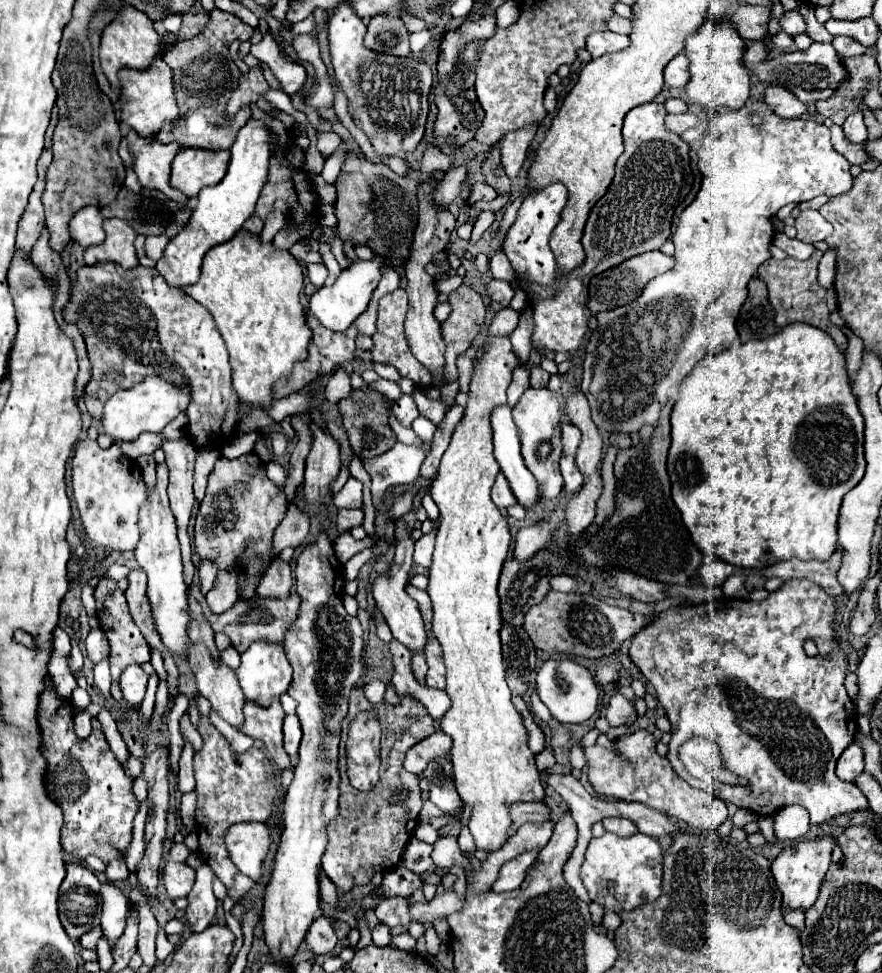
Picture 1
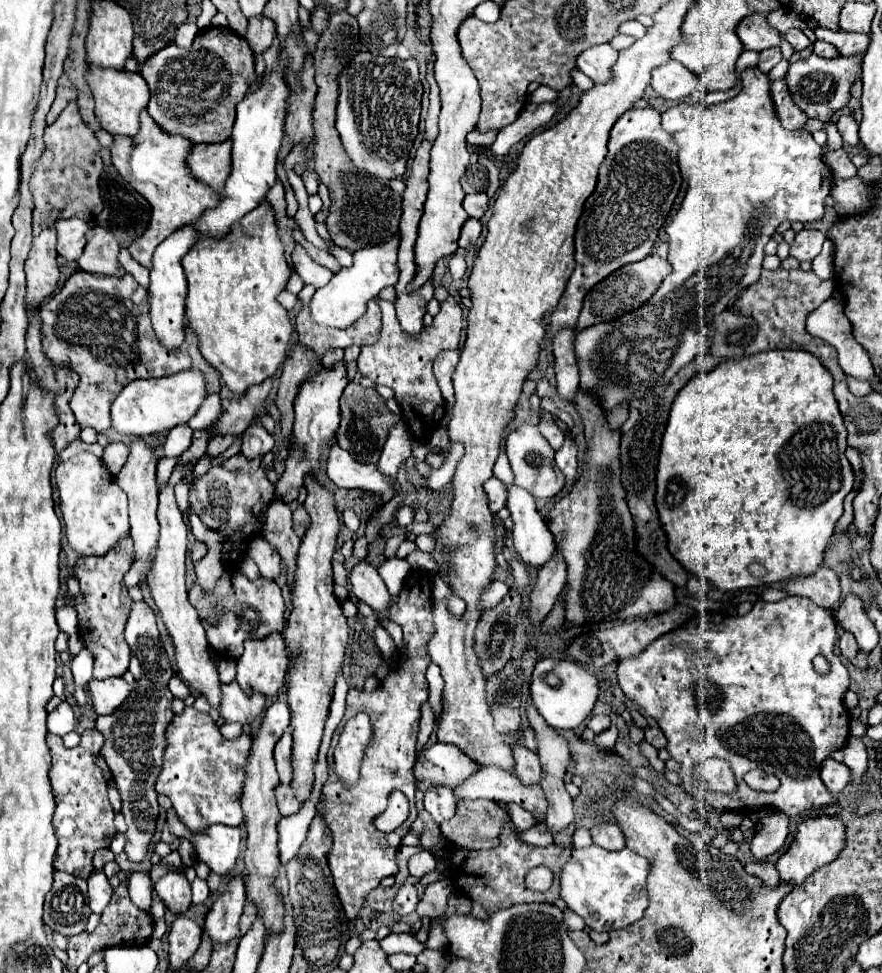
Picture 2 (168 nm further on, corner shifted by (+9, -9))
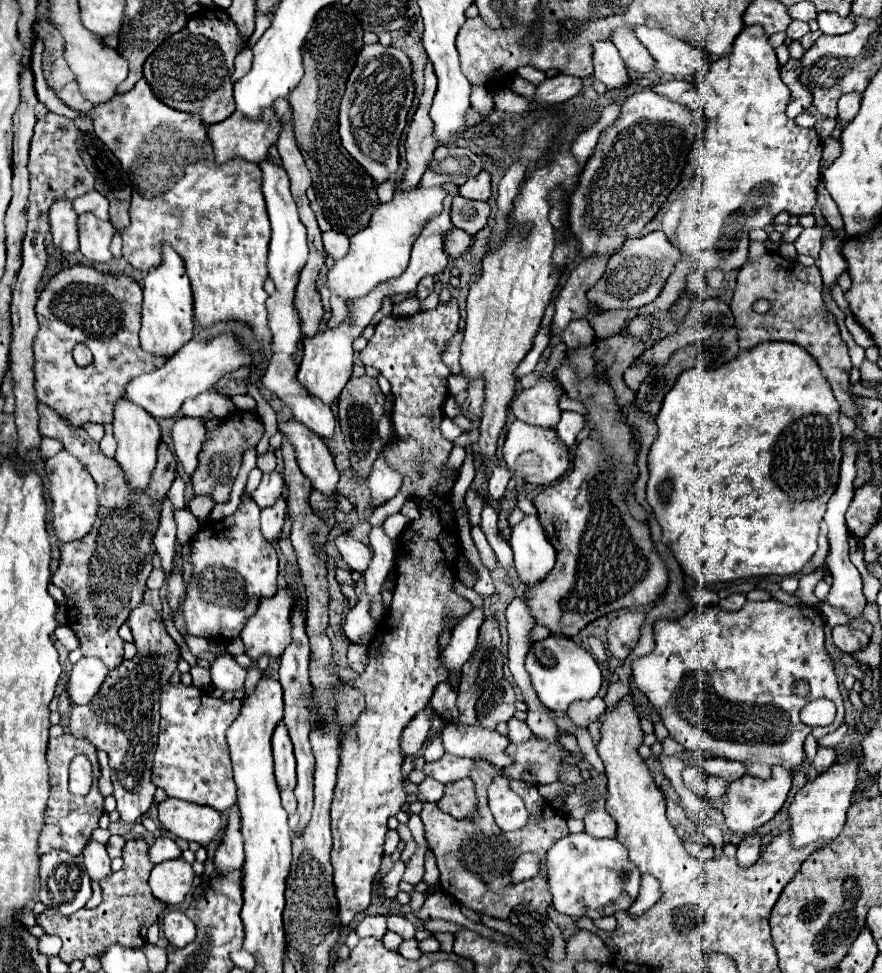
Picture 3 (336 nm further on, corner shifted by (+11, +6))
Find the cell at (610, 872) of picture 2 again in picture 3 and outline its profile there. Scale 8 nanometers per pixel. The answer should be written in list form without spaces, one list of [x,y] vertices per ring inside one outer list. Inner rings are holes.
[[[585,832],[569,834],[549,848],[545,866],[553,908],[573,920],[581,916],[591,920],[613,916],[619,910],[627,910],[639,894],[641,872],[629,862],[627,848],[617,838],[599,840]]]

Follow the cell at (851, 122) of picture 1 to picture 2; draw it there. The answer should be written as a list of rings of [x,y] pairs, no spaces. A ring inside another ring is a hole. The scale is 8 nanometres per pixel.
[[[849,115],[839,117],[837,129],[839,129],[839,133],[843,135],[843,141],[845,141],[847,145],[859,145],[859,141],[861,141],[861,139],[859,139],[859,125],[855,123],[853,117],[849,117]]]

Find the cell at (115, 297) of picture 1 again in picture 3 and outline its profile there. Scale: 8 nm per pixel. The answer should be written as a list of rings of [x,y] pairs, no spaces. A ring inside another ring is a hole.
[[[73,266],[73,268],[65,268],[61,270],[55,278],[51,278],[51,282],[47,284],[47,288],[41,292],[39,300],[37,300],[37,320],[39,320],[39,334],[35,338],[35,388],[37,388],[37,398],[39,402],[47,404],[49,408],[53,408],[57,414],[61,414],[65,420],[69,420],[73,426],[83,426],[87,422],[97,422],[97,424],[109,424],[113,420],[113,406],[115,402],[125,394],[125,384],[129,380],[133,380],[135,376],[139,374],[145,374],[145,372],[151,372],[151,370],[157,370],[159,366],[165,364],[163,358],[157,358],[157,356],[151,356],[147,352],[141,350],[141,344],[139,344],[139,328],[141,328],[141,288],[139,284],[129,278],[129,276],[109,276],[109,274],[101,274],[97,272],[95,268],[89,268],[89,266]],[[75,344],[85,344],[91,354],[93,354],[93,362],[89,366],[77,366],[75,360],[73,360],[73,348]]]

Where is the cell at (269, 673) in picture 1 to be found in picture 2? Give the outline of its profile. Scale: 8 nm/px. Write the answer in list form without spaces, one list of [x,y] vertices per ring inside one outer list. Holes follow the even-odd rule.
[[[271,633],[259,641],[247,641],[237,661],[237,683],[243,693],[275,697],[285,683],[285,645],[281,633]]]

